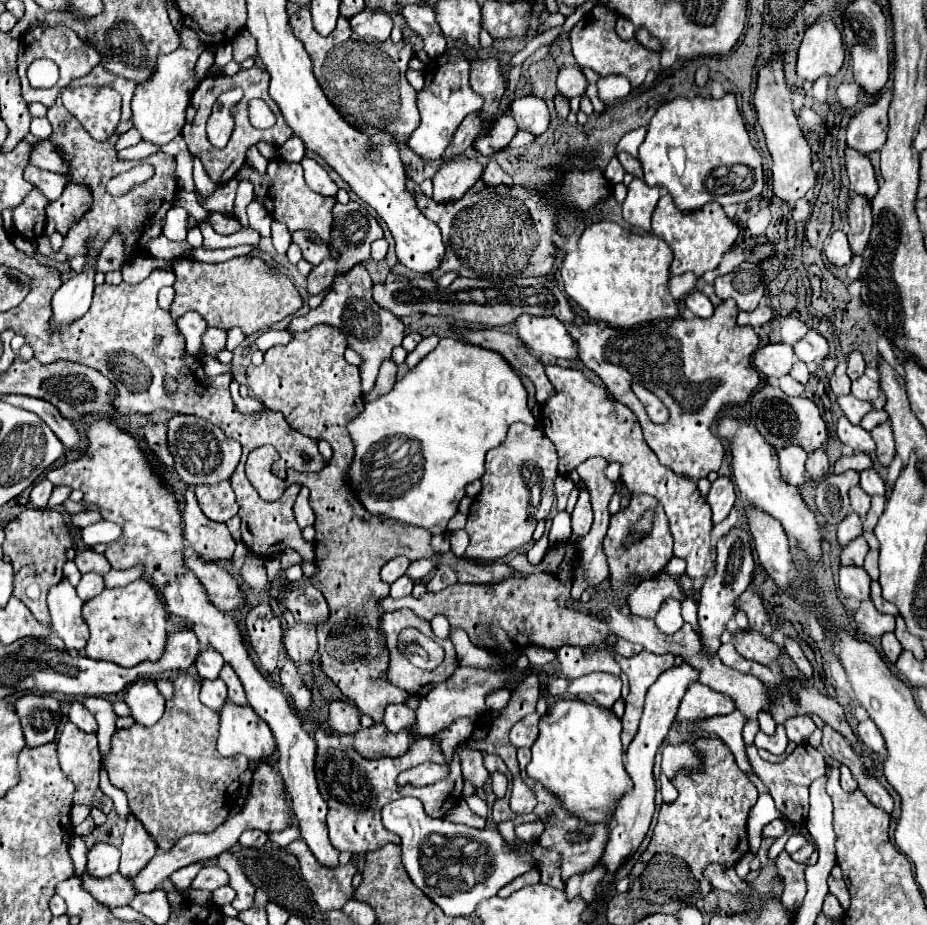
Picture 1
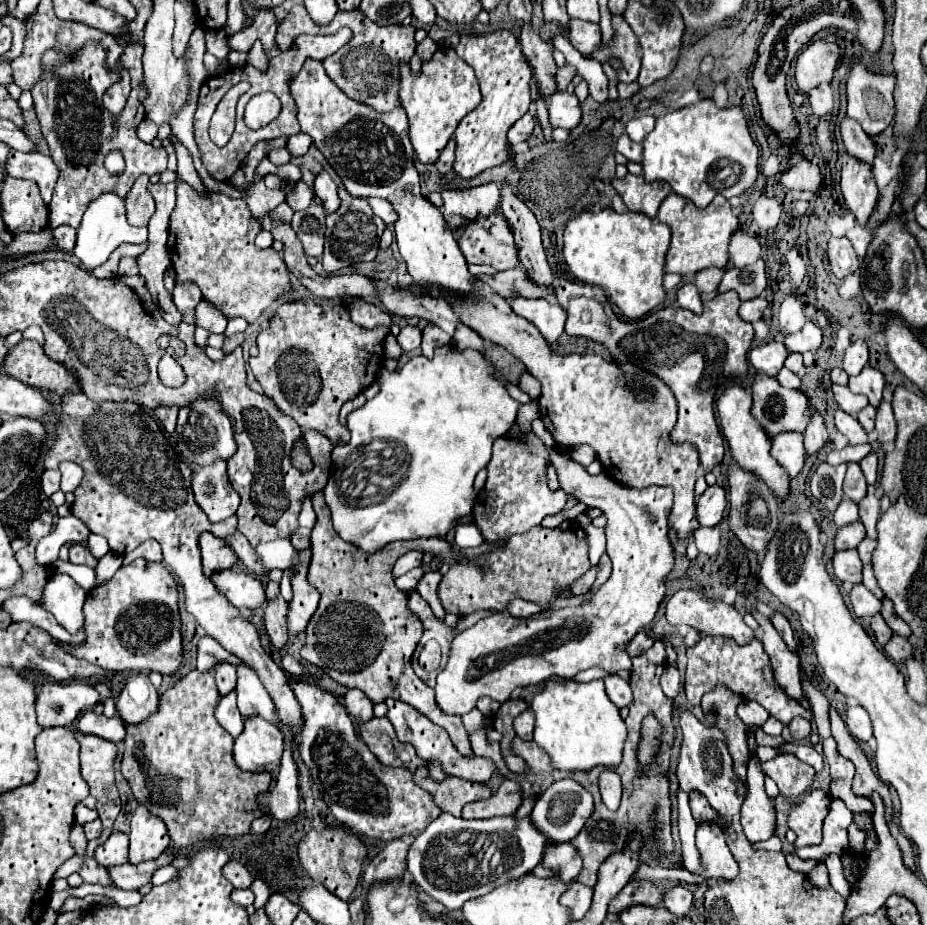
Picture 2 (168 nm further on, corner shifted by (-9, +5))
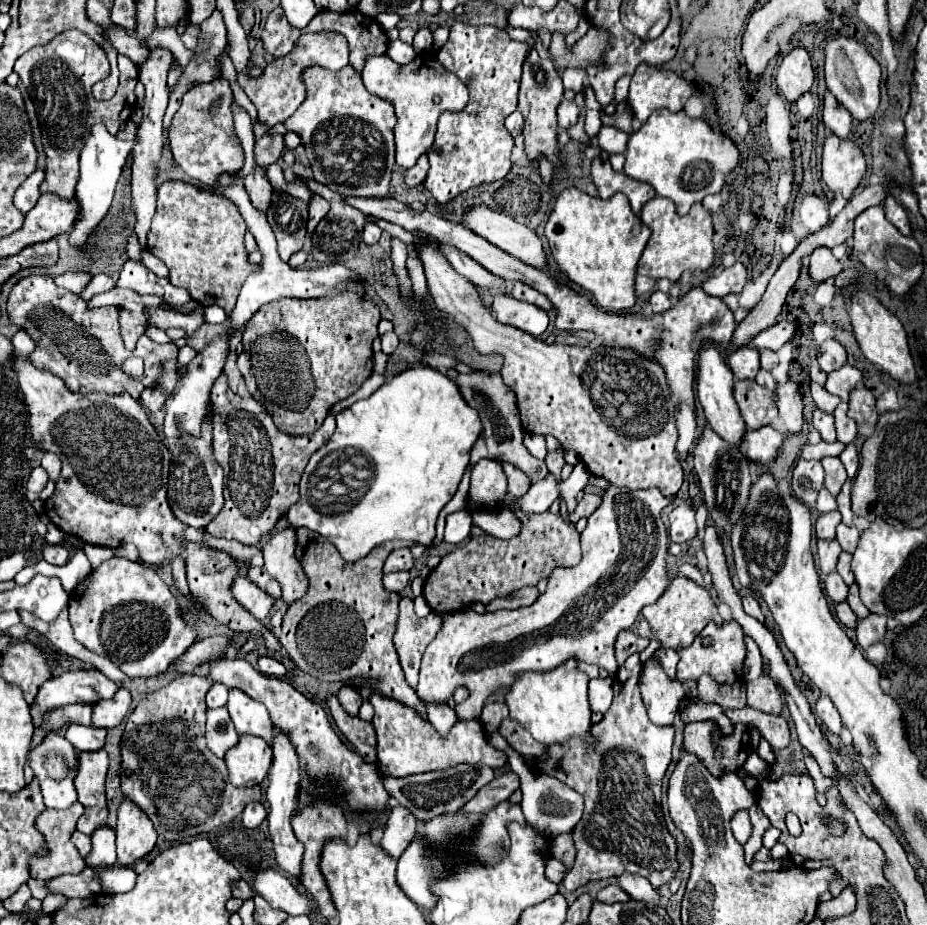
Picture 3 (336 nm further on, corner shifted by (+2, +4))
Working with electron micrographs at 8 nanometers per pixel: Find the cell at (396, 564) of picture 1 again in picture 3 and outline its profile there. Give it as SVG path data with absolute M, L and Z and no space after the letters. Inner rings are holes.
M395 549L395 551L387 557L383 571L385 571L385 573L395 573L395 571L409 571L411 567L413 567L411 551L409 551L409 549Z

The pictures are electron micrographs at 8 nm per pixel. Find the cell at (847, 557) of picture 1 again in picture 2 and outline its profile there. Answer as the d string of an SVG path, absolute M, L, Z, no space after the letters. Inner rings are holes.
M852 522L846 524L842 528L838 528L836 536L834 536L834 548L836 550L848 550L848 548L856 548L860 544L860 538L864 538L866 530L862 526L862 522Z

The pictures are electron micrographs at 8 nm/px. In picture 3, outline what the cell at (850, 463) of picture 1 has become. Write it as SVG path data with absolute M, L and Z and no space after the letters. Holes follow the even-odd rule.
M821 441L817 445L805 445L803 451L801 451L801 457L803 459L817 459L817 461L821 461L823 457L839 457L843 449L845 449L845 445L839 443L839 441L835 441L835 443Z

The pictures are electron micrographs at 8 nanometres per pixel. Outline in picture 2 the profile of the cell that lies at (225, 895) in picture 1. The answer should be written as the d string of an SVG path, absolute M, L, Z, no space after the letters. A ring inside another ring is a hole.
M234 890L232 892L232 900L246 908L246 906L250 906L254 902L254 894L250 890Z

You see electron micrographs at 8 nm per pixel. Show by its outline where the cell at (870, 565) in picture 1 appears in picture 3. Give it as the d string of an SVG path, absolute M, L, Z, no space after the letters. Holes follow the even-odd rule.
M839 525L837 527L837 541L841 543L843 551L853 553L857 549L859 543L859 531L855 527L847 527L847 525Z

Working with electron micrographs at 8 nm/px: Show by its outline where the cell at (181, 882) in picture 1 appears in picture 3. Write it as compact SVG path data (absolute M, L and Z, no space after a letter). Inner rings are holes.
M121 865L99 869L99 877L101 877L101 883L103 883L103 891L107 891L107 893L109 891L125 893L137 881L137 873L131 867L121 867Z

